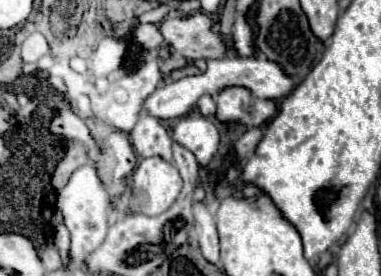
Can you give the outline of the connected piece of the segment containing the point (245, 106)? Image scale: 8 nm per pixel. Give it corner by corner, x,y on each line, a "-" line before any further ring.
242,87
222,89
222,93
216,95
216,105
218,105
216,117
220,121
246,123
252,105
252,93

